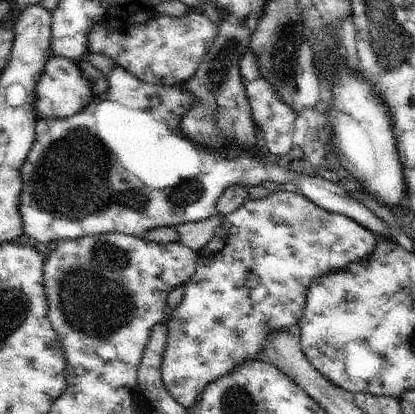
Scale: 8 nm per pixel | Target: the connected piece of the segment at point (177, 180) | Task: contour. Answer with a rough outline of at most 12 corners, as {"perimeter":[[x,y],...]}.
{"perimeter":[[113,66],[39,119],[23,233],[143,239],[217,215],[225,187],[295,183],[376,235],[345,189],[181,129],[193,95]]}

